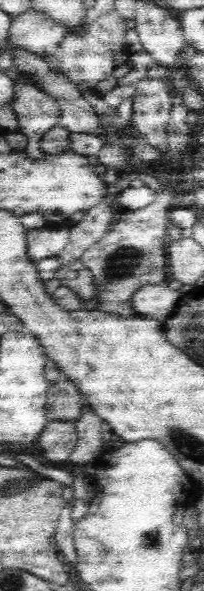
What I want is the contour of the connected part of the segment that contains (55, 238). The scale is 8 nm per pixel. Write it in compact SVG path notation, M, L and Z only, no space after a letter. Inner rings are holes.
M56 222L53 227L27 231L27 254L33 263L45 257L57 257L70 239L70 230Z

